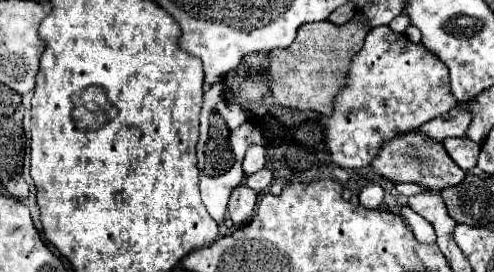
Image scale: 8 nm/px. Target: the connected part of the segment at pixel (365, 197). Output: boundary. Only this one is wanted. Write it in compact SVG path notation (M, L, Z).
M368 184L360 192L360 204L368 210L380 210L384 202L384 190L378 184Z

